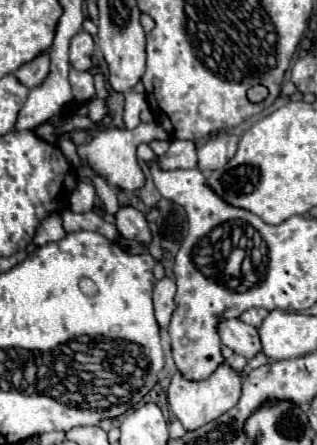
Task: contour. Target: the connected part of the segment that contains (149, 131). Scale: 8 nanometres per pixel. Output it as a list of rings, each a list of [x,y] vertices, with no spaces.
[[[141,122],[137,128],[127,130],[127,128],[105,128],[99,134],[95,134],[89,142],[77,146],[79,158],[89,164],[89,168],[97,174],[103,176],[107,184],[117,186],[127,192],[141,190],[145,186],[145,174],[137,162],[137,148],[139,144],[149,144],[153,140],[169,140],[169,134],[165,128],[157,122]]]

